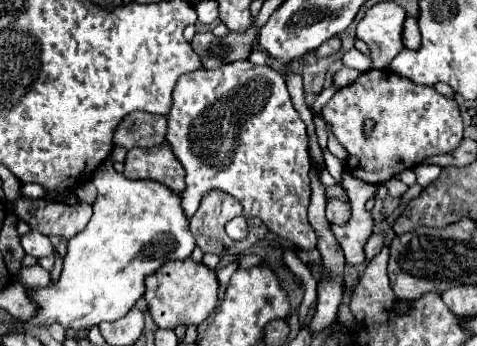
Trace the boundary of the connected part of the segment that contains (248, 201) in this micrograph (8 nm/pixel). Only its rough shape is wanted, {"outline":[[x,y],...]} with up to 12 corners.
{"outline":[[232,62],[184,74],[166,140],[182,210],[226,190],[302,250],[308,134],[286,82]]}

